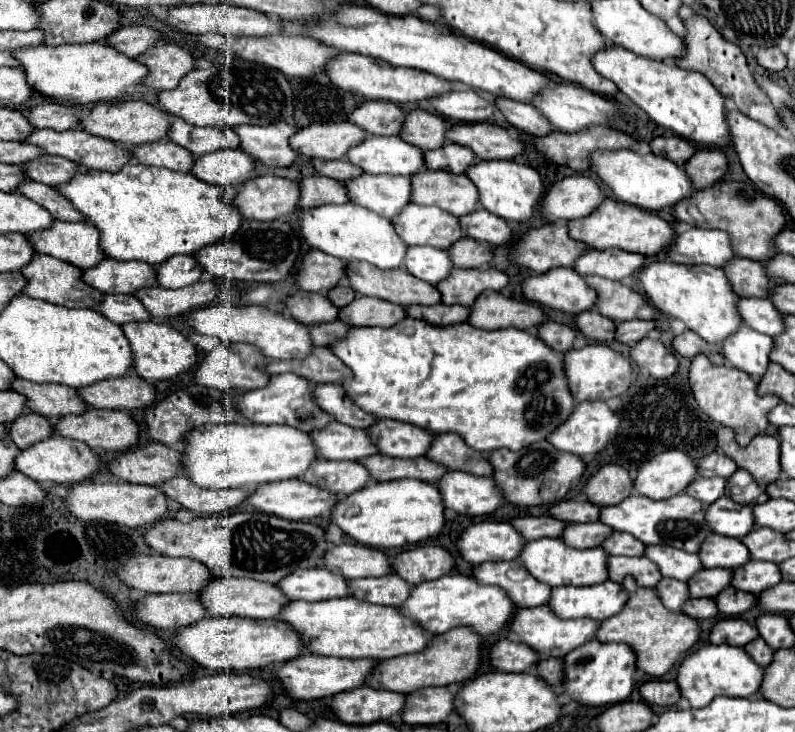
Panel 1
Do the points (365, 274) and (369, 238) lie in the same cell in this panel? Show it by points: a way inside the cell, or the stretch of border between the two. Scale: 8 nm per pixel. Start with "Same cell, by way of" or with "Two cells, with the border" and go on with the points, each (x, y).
Two cells, with the border (346, 262), (367, 261), (368, 264), (375, 265), (376, 268), (384, 270), (402, 268)

